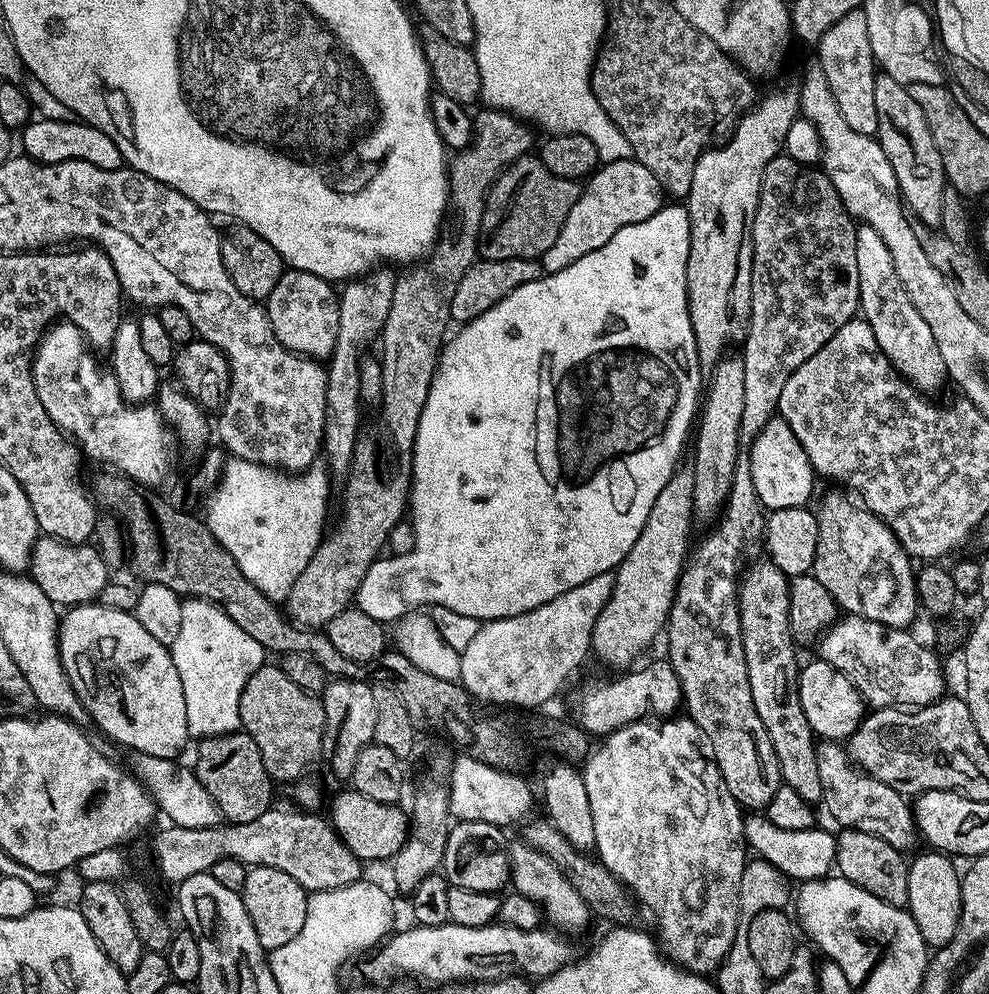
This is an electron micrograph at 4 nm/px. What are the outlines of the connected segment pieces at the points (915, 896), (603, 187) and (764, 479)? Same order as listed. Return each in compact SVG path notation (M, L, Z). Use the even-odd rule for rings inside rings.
M924 850L921 856L916 856L908 864L908 903L906 911L918 922L918 930L924 943L933 949L943 948L946 942L954 938L954 930L960 917L960 878L961 873L951 864L949 857L939 850Z
M625 158L623 160L609 160L601 163L587 177L584 189L580 192L580 197L573 202L568 208L568 213L564 216L564 221L560 224L560 233L552 240L552 245L548 248L548 253L545 254L543 263L549 269L555 270L562 268L564 265L577 260L579 256L586 255L587 252L594 251L595 248L600 248L622 226L633 224L634 222L642 222L646 218L650 218L662 206L662 189L657 184L656 179L650 174L650 170L646 170L646 166L636 163L635 159Z
M777 426L765 444L753 446L746 475L752 482L752 489L756 491L759 507L764 510L777 512L783 508L803 508L812 496L812 463L806 458L800 443L783 426Z

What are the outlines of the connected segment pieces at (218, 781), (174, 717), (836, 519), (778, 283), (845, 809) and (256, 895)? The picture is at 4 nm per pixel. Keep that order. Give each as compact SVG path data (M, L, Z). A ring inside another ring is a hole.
M237 730L224 736L209 736L199 741L194 771L198 782L217 804L221 817L228 824L254 822L254 818L266 814L273 807L272 787L274 781L262 766L262 756L247 732Z
M89 602L87 604L77 604L69 607L68 612L63 613L62 619L59 621L58 643L59 657L61 666L64 668L66 679L69 680L74 694L80 700L80 705L85 713L92 715L92 720L109 736L112 740L117 740L124 748L133 748L133 753L142 755L153 755L155 758L164 758L176 760L183 750L184 743L190 740L188 734L188 719L186 718L186 704L184 695L182 694L182 682L178 678L178 670L172 661L172 653L161 641L152 637L140 622L136 620L135 615L131 611L123 612L120 608L111 608L108 604L100 604L101 602Z
M832 496L821 506L820 512L818 511L818 539L811 575L831 594L837 609L844 611L845 608L848 616L860 616L863 620L885 624L891 628L907 629L908 623L912 620L912 608L904 604L903 598L900 597L900 575L903 574L904 567L910 563L909 557L881 520L853 504L847 504L840 496Z
M777 154L773 160L764 164L764 170L760 173L760 197L756 203L756 213L752 215L750 225L750 243L752 246L752 301L748 307L748 322L746 325L746 335L743 337L744 352L742 359L744 362L744 401L742 402L742 418L740 419L740 435L747 438L759 430L760 424L768 420L768 415L773 415L776 408L776 397L778 395L778 378L788 376L806 358L810 358L819 348L831 338L835 332L840 329L846 321L853 319L857 315L860 306L860 292L856 289L854 279L854 261L852 259L852 245L854 243L853 233L848 232L844 225L845 210L839 198L836 197L836 191L827 176L819 171L811 172L811 167L794 161L785 154Z
M820 742L815 747L820 800L825 810L840 823L841 829L853 828L874 834L882 838L882 842L901 850L907 850L918 840L913 809L901 792L886 786L886 782L878 782L878 778L867 772L861 772L839 743Z
M270 866L249 867L242 895L246 914L250 914L250 922L254 922L254 934L258 934L258 942L265 950L285 946L286 942L297 937L306 917L309 893L298 886L290 874L282 874L282 870L274 870Z

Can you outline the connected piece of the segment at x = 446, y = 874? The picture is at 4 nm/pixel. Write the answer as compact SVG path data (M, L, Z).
M462 820L453 823L448 830L446 838L446 850L444 851L444 863L442 865L442 875L451 887L462 890L472 890L474 892L494 892L499 893L503 884L507 885L510 880L508 870L508 857L505 845L500 845L501 829L490 822L474 822L473 820Z

